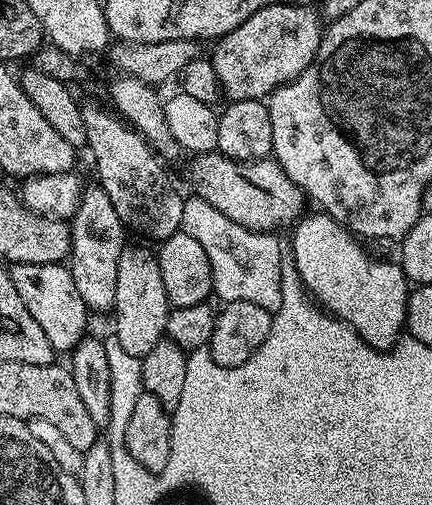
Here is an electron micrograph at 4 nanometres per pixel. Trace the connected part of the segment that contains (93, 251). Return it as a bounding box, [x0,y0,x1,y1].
[68,183,128,314]

